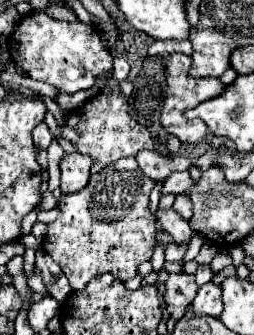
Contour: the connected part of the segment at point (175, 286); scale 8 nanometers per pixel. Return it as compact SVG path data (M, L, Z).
M172 273L168 277L164 301L172 319L180 319L186 313L186 307L192 303L196 291L198 291L198 285L194 281L194 275Z

